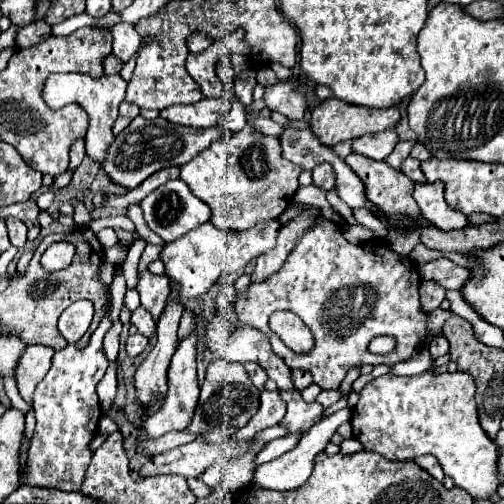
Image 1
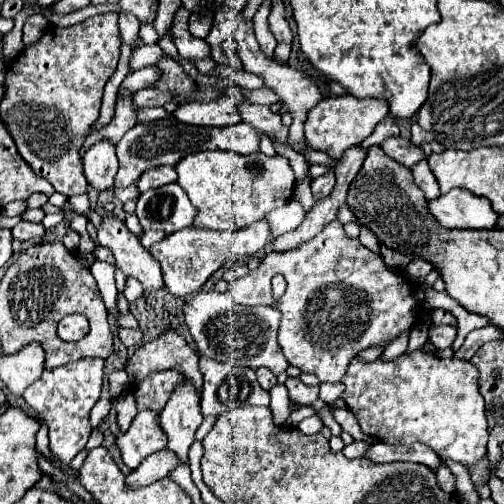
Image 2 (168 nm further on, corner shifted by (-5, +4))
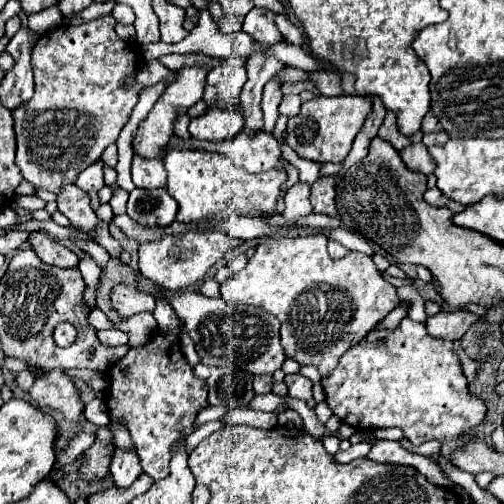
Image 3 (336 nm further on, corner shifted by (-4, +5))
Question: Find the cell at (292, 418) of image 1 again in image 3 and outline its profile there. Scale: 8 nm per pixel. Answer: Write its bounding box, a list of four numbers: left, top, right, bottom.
[284,373,312,401]

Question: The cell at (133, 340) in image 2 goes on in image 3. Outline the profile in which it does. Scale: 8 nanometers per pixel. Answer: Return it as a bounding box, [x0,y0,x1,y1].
[98,329,128,345]

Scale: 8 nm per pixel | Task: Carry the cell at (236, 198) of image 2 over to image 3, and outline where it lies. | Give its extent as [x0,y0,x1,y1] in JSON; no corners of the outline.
[164,149,288,221]

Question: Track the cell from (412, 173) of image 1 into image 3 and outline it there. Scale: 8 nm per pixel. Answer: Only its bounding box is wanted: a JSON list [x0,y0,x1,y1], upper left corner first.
[426,175,462,211]

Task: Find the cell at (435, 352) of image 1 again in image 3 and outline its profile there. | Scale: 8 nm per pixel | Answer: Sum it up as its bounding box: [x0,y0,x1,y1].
[426,311,478,339]

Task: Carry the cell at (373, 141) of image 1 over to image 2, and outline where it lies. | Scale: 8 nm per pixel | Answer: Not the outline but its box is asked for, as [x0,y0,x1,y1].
[381,136,425,168]

